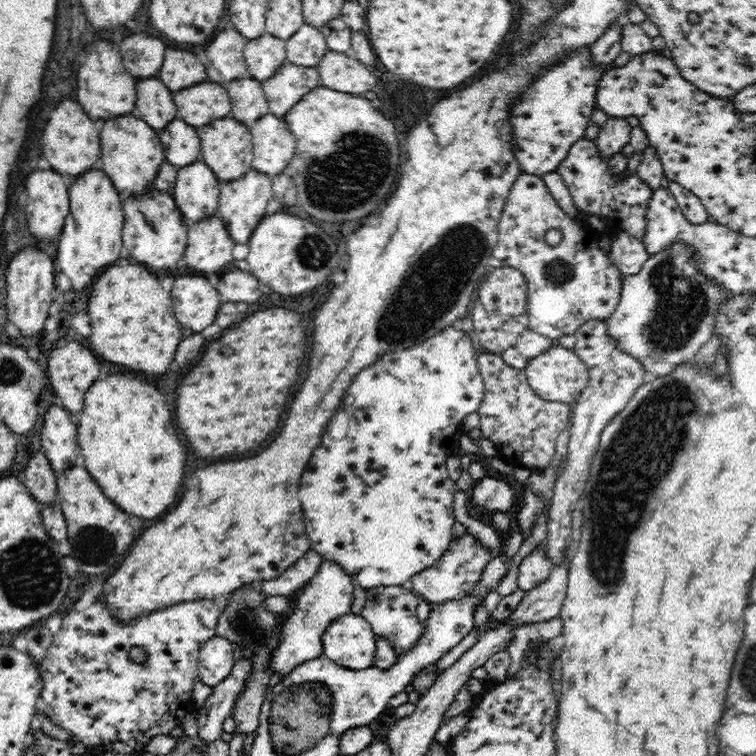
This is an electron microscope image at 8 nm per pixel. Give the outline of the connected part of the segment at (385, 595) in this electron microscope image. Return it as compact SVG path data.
M409 585L374 587L365 589L365 592L365 600L358 613L371 625L377 636L390 638L399 654L408 652L416 644L416 640L420 640L423 628L416 615L420 597Z

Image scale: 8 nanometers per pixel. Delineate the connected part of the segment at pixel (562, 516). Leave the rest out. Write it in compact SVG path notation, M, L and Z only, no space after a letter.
M588 320L576 332L573 351L586 365L589 372L588 384L582 389L578 398L571 404L571 420L569 423L568 454L563 470L557 475L554 496L550 502L550 518L548 518L548 538L546 552L553 564L558 564L574 540L572 528L572 511L581 506L586 482L590 474L590 466L597 454L600 436L604 428L628 406L632 396L644 384L644 367L639 360L624 354L607 337L604 320Z

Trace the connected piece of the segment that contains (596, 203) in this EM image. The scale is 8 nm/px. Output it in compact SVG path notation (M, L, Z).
M586 138L572 146L567 160L562 162L557 173L566 181L577 209L583 210L586 217L596 215L608 221L612 217L618 218L620 224L616 228L626 229L628 233L632 233L632 237L641 240L646 226L646 210L653 192L638 181L637 175L630 179L620 179L618 175L609 175L607 166L608 162L600 157L595 142Z

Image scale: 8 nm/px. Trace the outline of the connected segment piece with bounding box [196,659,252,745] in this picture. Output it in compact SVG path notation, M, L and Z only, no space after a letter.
M248 659L236 660L235 668L228 678L213 688L212 695L198 711L196 736L204 744L222 739L224 718L230 716L238 694L242 692L248 672L252 670Z

